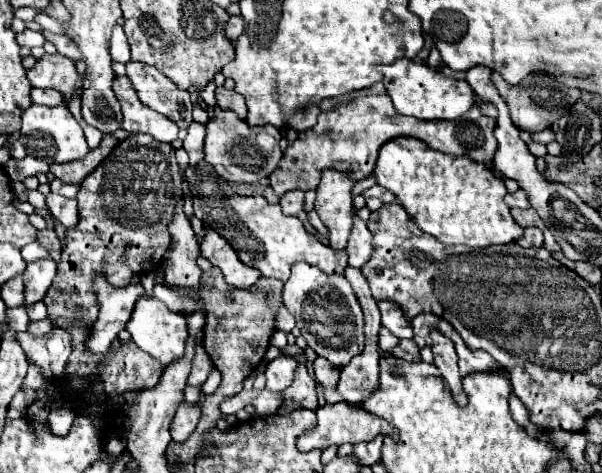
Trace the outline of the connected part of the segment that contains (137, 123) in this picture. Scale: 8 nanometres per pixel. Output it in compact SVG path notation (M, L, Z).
M120 76L114 80L114 92L122 106L122 128L128 132L146 132L158 138L160 142L174 142L178 138L178 126L168 120L166 116L154 112L146 104L142 104L136 96L136 90L132 88L130 80L126 76Z

